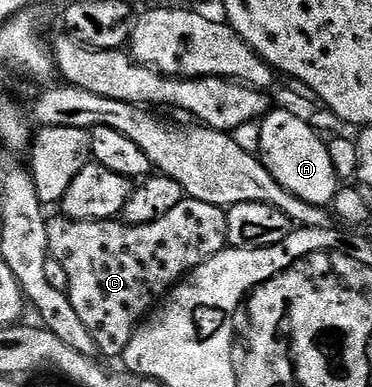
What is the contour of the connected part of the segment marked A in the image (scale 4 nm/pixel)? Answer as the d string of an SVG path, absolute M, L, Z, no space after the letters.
M269 109L259 123L261 144L258 157L265 168L291 194L308 204L331 207L338 189L338 177L331 163L328 142L320 139L312 131L312 126L304 118L291 114L288 110Z

